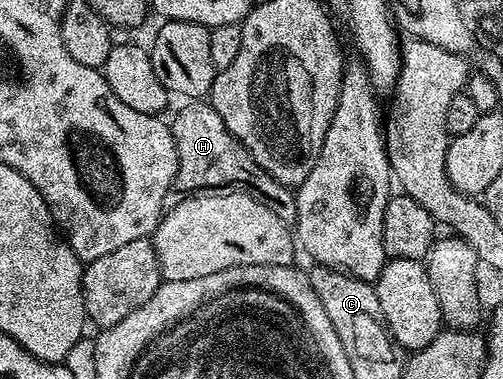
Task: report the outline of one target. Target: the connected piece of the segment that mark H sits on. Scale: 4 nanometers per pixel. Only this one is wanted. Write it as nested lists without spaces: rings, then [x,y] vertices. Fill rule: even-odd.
[[[189,102],[186,104],[189,105],[179,109],[177,117],[171,120],[173,141],[177,151],[177,173],[173,179],[173,188],[181,191],[181,194],[192,194],[198,190],[225,190],[230,186],[236,186],[240,191],[247,192],[259,202],[263,202],[263,206],[267,206],[267,210],[272,210],[282,222],[292,225],[297,219],[297,197],[294,189],[275,182],[275,178],[271,178],[271,174],[267,174],[267,170],[263,170],[263,166],[259,166],[255,158],[251,158],[251,154],[235,139],[231,130],[227,130],[223,118],[219,118],[212,103]]]

